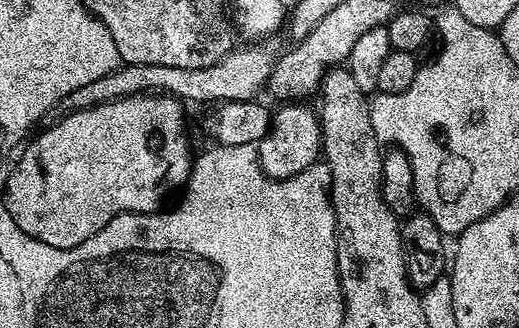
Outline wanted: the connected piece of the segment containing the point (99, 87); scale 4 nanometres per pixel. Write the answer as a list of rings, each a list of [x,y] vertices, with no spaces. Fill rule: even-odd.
[[[250,41],[245,45],[235,46],[233,51],[229,51],[216,65],[210,65],[208,69],[176,69],[173,65],[140,65],[139,63],[119,65],[112,73],[104,73],[104,77],[91,81],[89,85],[80,85],[80,89],[68,93],[68,97],[59,99],[58,106],[46,114],[45,122],[52,124],[71,111],[88,109],[96,105],[104,105],[108,101],[143,93],[173,95],[175,99],[185,101],[187,104],[190,102],[221,105],[232,101],[254,99],[257,91],[261,87],[263,90],[269,84],[270,75],[274,71],[276,52],[274,53],[270,45],[266,41]]]

